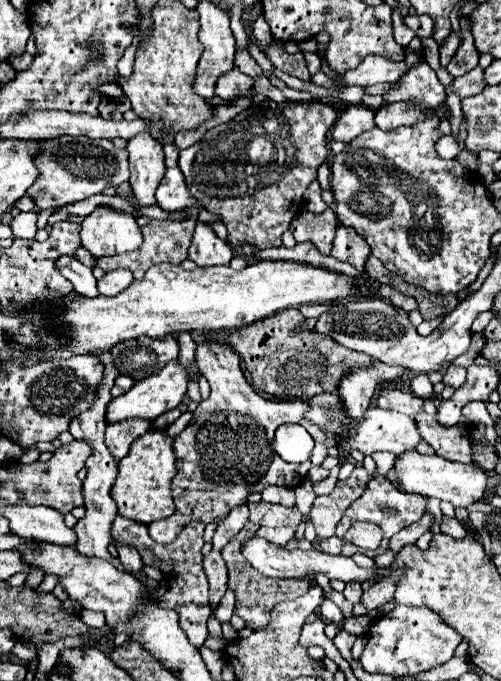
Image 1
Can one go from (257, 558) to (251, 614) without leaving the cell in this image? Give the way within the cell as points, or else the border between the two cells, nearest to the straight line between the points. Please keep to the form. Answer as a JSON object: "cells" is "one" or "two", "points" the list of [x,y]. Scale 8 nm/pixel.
{"cells":"two","points":[[255,537],[243,541],[241,549],[247,563],[255,571],[260,572],[264,576],[274,578],[301,579],[303,577],[310,577]]}

